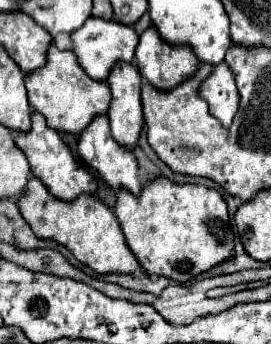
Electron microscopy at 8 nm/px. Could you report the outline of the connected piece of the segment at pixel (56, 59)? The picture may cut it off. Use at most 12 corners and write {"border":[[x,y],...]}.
{"border":[[48,47],[24,75],[28,101],[56,131],[106,113],[110,87],[72,51]]}

